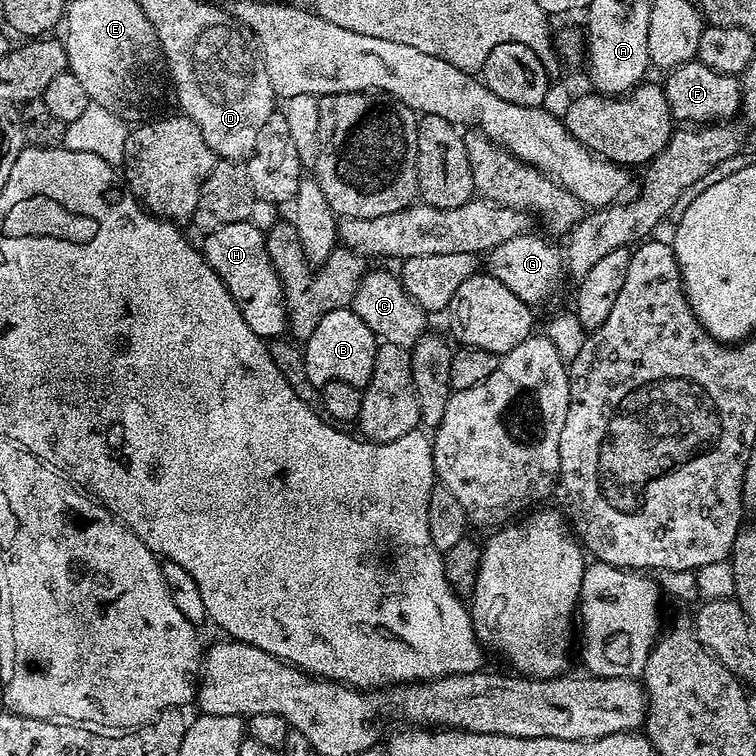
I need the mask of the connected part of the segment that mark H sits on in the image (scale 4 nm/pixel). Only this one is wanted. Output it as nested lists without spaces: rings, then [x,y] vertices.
[[[243,220],[230,226],[207,233],[203,237],[204,261],[212,267],[214,274],[222,278],[226,290],[234,298],[240,313],[246,318],[246,326],[254,334],[265,338],[280,338],[288,332],[288,309],[284,306],[284,288],[270,262],[266,250],[266,236],[255,228],[255,223]]]

